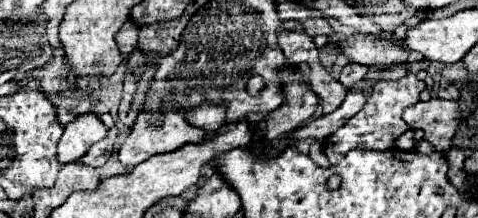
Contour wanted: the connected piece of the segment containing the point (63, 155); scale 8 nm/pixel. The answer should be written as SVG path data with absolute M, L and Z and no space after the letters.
M93 113L81 115L75 121L67 123L57 147L59 163L65 165L65 163L81 159L89 151L89 147L101 141L105 135L107 135L107 127Z

